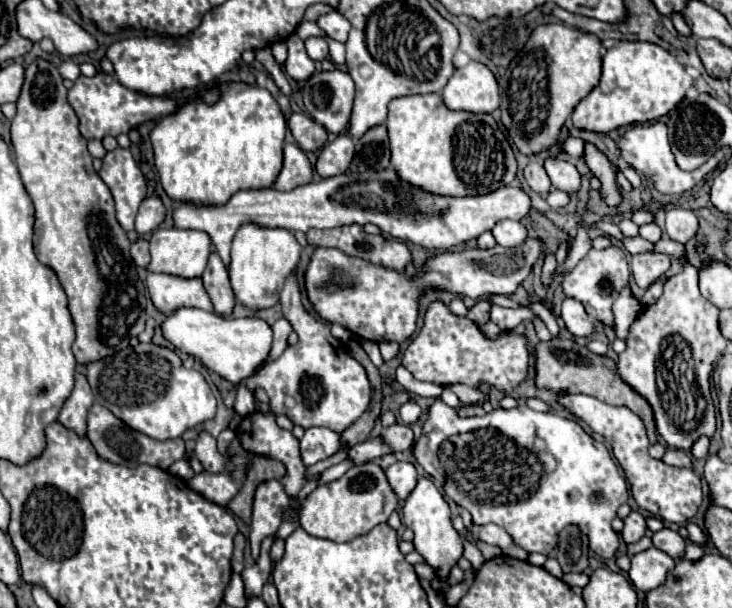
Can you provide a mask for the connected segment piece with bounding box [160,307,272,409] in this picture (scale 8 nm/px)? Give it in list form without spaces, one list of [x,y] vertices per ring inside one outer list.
[[[180,307],[160,323],[162,337],[168,339],[178,351],[198,357],[210,371],[218,373],[234,385],[234,389],[224,397],[224,403],[233,409],[238,383],[246,379],[254,369],[268,357],[272,345],[272,329],[266,321],[258,317],[246,319],[226,319],[216,313],[200,311],[196,307]]]

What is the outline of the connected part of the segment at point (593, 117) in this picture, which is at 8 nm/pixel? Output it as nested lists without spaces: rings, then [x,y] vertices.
[[[622,41],[622,45],[604,53],[602,79],[592,93],[576,105],[572,123],[578,129],[608,133],[624,125],[654,121],[672,111],[692,85],[694,79],[686,73],[684,65],[662,47],[644,41]]]

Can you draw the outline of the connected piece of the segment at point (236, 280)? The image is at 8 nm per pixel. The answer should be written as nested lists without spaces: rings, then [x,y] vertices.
[[[244,223],[232,243],[232,263],[230,263],[230,283],[236,295],[236,301],[250,309],[268,309],[278,303],[278,291],[284,285],[284,279],[294,271],[300,259],[302,247],[288,229],[280,227],[260,227],[254,223]]]

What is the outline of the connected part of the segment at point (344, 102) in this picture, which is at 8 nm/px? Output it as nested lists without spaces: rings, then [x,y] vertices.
[[[334,69],[312,75],[302,87],[302,97],[312,119],[326,131],[340,135],[348,127],[354,101],[354,81],[348,73]]]

